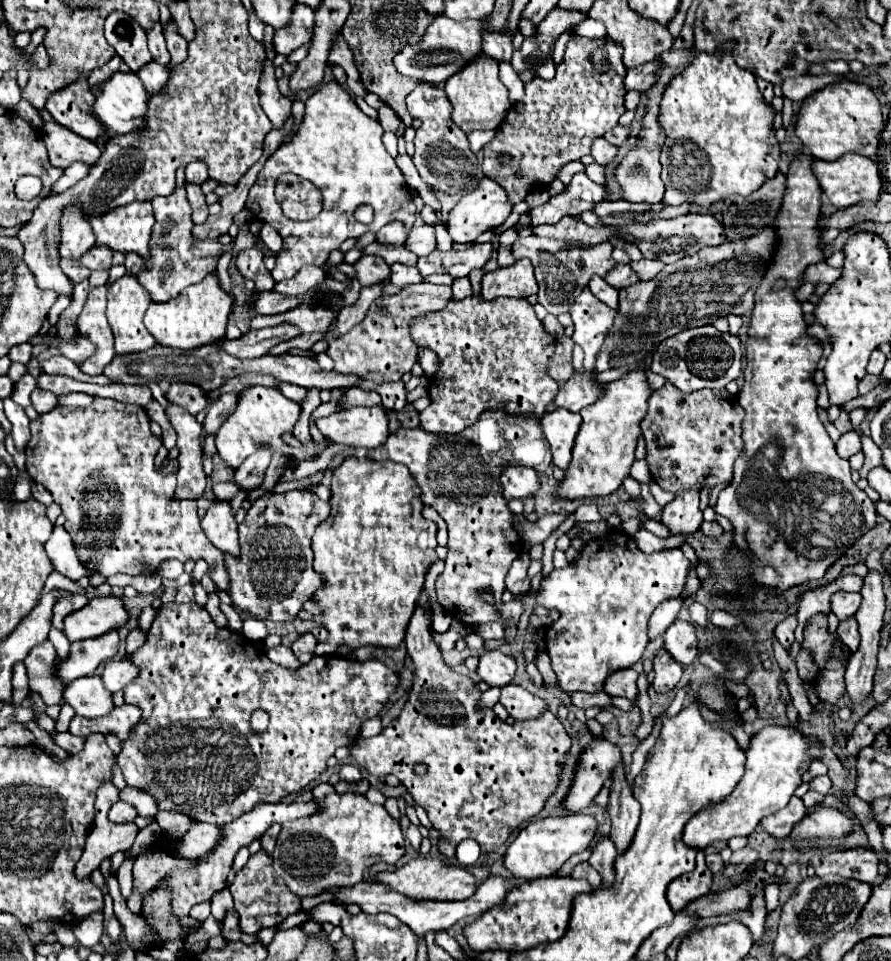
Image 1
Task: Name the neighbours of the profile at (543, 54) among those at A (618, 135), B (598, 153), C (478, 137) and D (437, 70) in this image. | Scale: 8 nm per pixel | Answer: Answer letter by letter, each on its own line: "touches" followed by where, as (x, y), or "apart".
A: apart
B: apart
C: apart
D: apart

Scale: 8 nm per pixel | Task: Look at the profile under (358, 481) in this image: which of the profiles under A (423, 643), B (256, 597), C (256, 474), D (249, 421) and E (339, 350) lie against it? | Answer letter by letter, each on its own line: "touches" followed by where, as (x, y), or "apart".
A: touches (408, 622)
B: touches (312, 560)
C: apart
D: apart
E: apart

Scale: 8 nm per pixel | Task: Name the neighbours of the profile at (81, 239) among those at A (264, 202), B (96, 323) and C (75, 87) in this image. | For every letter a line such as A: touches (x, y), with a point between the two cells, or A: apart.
A: apart
B: apart
C: apart

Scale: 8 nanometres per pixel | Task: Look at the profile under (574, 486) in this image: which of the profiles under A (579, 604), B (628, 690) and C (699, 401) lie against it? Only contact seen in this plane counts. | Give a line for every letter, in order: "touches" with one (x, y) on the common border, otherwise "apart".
A: apart
B: apart
C: touches (646, 413)

